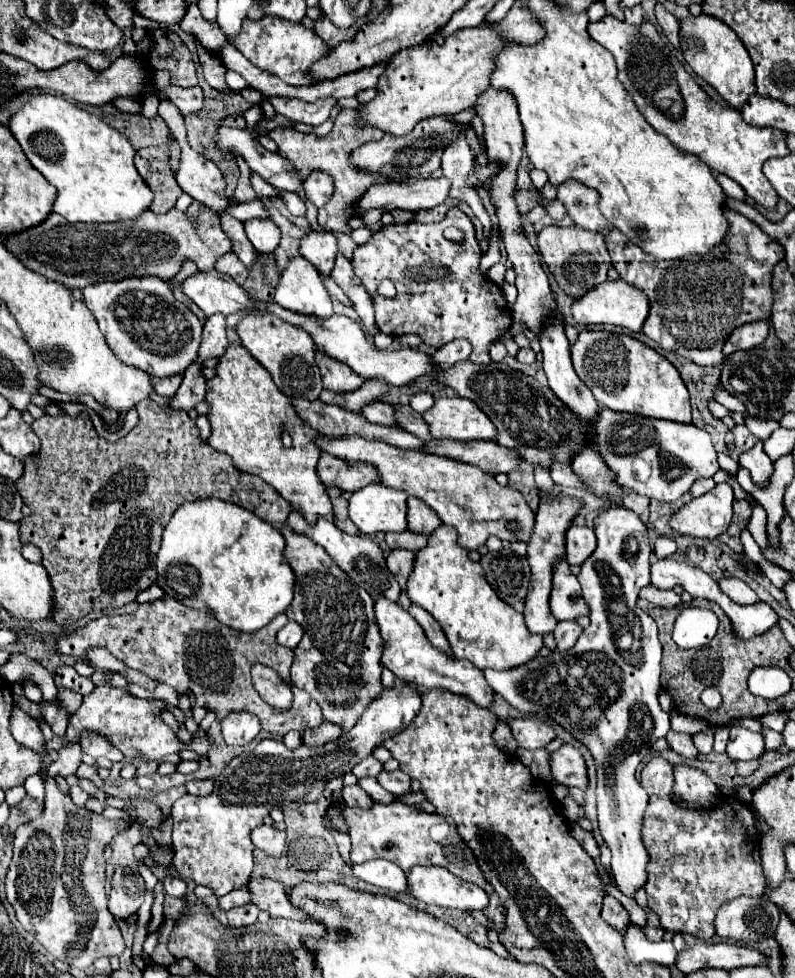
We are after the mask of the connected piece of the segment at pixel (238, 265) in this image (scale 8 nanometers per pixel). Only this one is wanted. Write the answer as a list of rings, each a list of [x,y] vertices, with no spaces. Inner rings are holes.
[[[228,252],[222,258],[218,258],[216,270],[232,276],[238,284],[244,284],[244,280],[246,280],[246,266],[242,266],[242,262],[236,258],[234,252]]]

